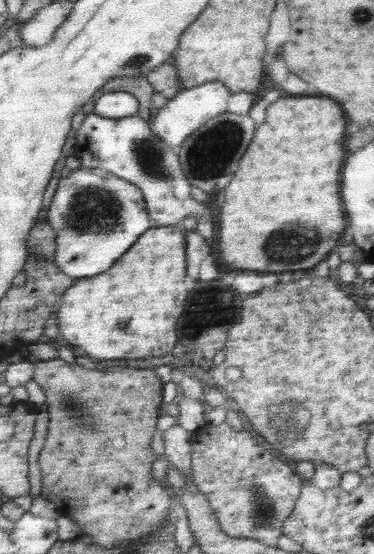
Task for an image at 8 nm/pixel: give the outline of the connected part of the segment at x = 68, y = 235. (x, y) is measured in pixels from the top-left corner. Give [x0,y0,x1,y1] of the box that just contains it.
[47,168,150,279]

